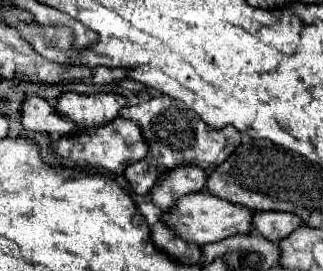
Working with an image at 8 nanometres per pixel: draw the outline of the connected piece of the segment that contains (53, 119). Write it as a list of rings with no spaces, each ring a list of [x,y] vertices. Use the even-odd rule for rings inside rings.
[[[27,96],[21,104],[21,124],[29,132],[45,132],[51,136],[65,136],[75,130],[75,124],[57,114],[55,108],[49,106],[47,100],[39,96]]]

